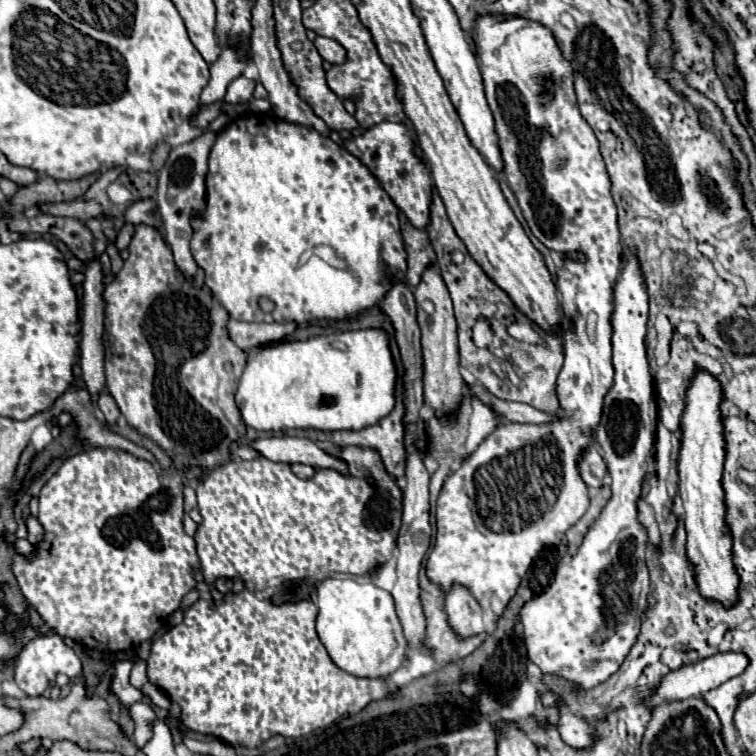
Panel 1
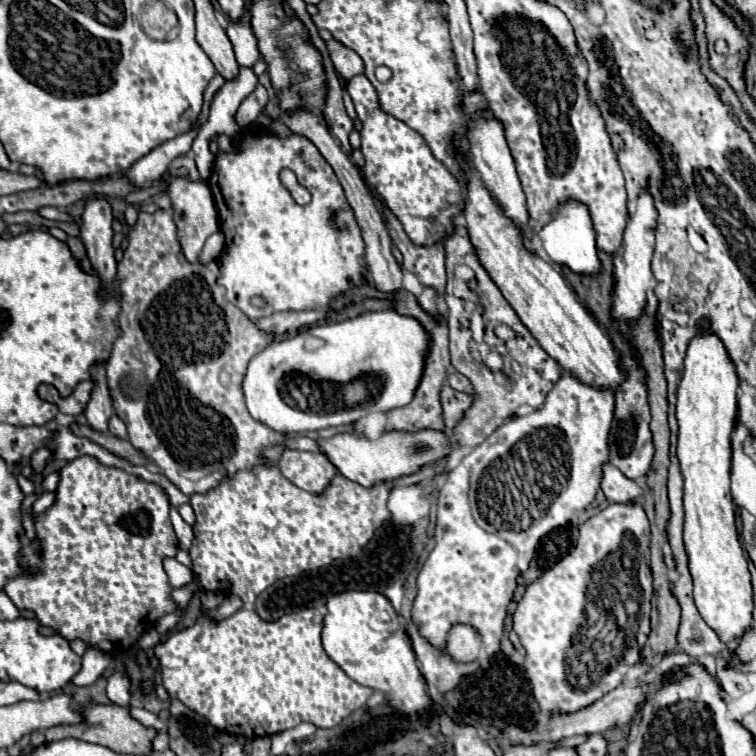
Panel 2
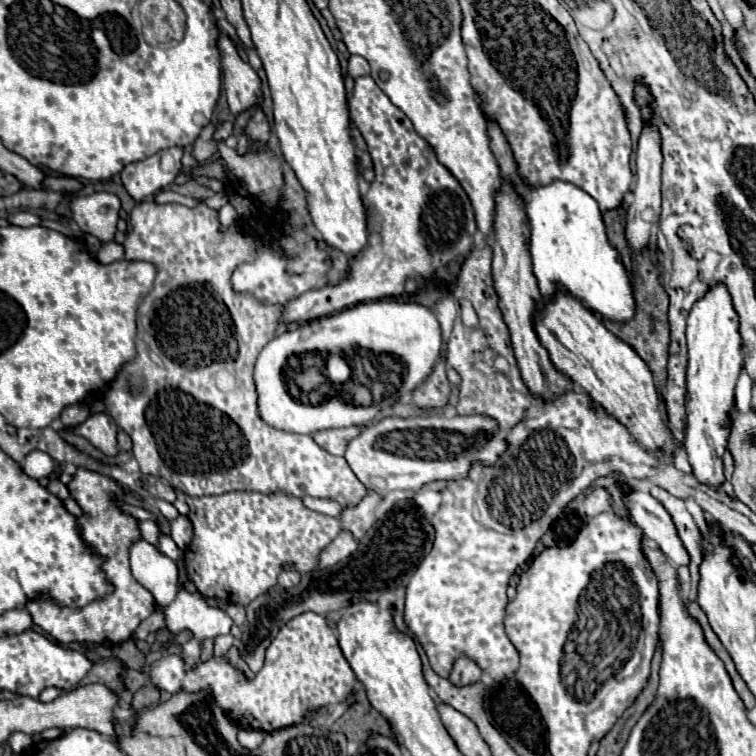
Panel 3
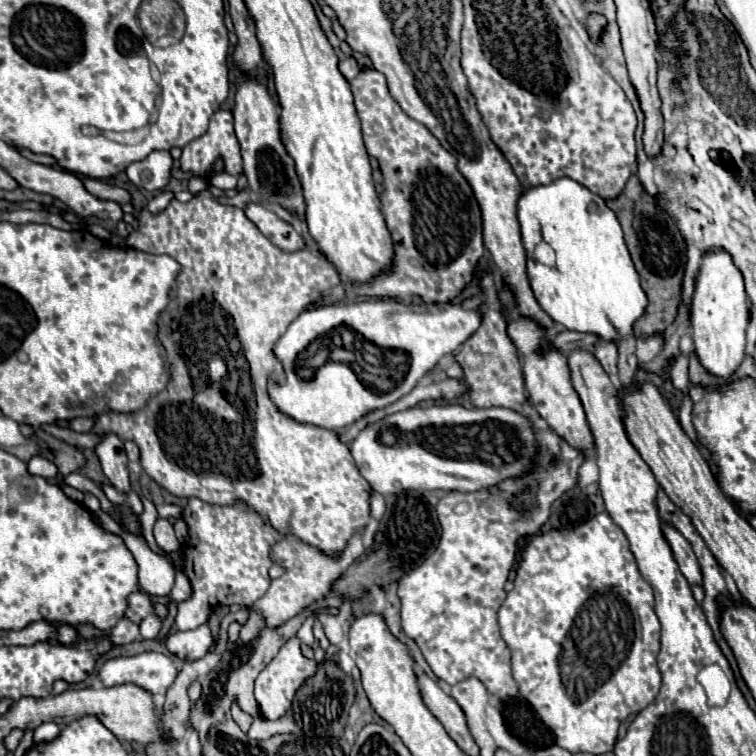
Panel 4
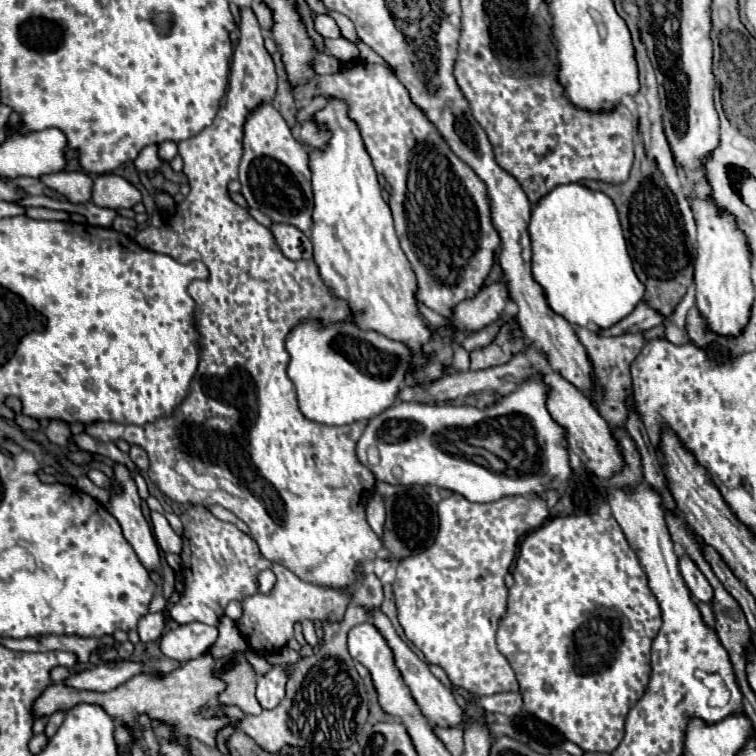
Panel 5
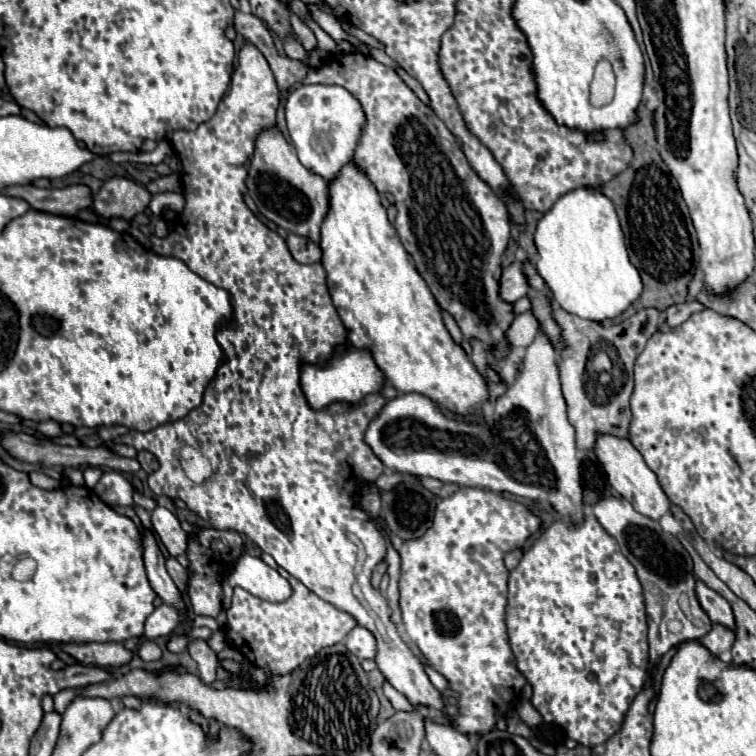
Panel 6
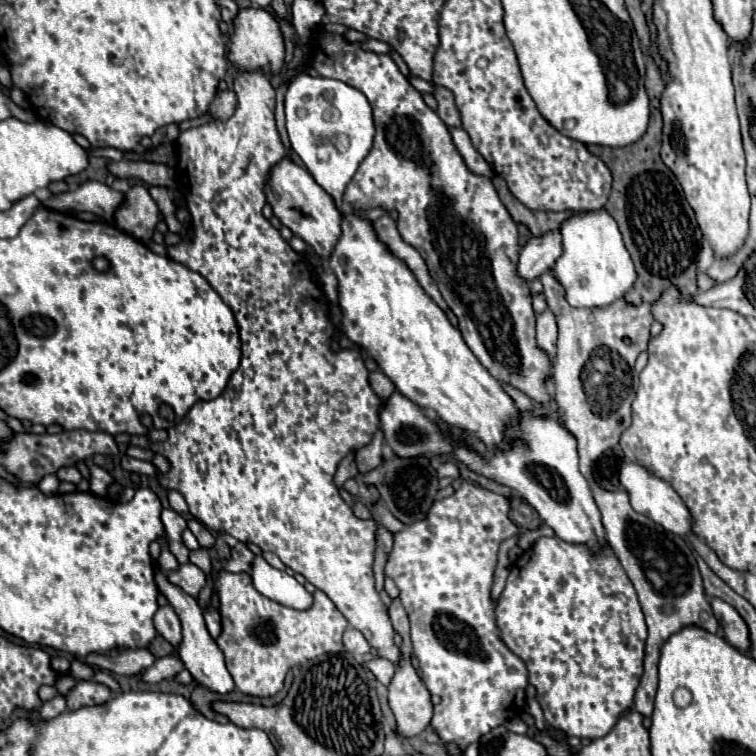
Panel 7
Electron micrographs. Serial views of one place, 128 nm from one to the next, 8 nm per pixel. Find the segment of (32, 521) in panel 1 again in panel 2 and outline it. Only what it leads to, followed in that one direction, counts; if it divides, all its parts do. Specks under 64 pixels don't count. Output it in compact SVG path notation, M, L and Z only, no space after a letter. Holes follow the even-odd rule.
M52 492L42 494L42 496L32 504L32 514L40 514L40 512L44 512L46 508L50 508L50 506L52 506L52 500L54 500L54 494L52 494Z

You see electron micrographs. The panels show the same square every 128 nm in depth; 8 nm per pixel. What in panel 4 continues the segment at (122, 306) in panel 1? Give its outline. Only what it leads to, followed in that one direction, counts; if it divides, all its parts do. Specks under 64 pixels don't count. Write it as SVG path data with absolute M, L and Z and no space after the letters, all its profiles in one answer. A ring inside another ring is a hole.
M202 192L198 194L194 200L190 202L178 202L178 200L172 200L168 204L166 210L162 210L160 214L152 214L148 212L146 208L140 210L138 214L138 230L134 230L128 238L126 238L126 244L134 250L140 250L140 252L148 252L148 254L166 254L170 258L174 258L182 270L178 272L176 276L176 286L172 292L170 292L170 302L168 306L164 308L164 312L160 314L160 318L156 320L156 342L162 344L164 352L166 352L166 358L168 358L168 384L162 392L158 392L156 396L152 396L144 408L138 408L134 412L104 412L92 432L94 434L104 434L104 432L114 432L118 434L122 440L132 440L136 442L136 446L140 448L140 464L142 468L146 470L146 474L150 478L154 478L160 486L164 486L170 494L178 496L178 498L190 498L190 496L196 496L204 502L210 502L210 504L232 504L232 500L246 500L246 504L260 512L274 528L278 528L278 532L282 536L286 534L294 534L298 536L300 540L312 544L312 546L318 546L322 552L326 554L336 554L340 552L344 546L346 546L346 540L352 536L354 530L362 530L368 520L372 518L370 516L370 484L360 476L352 456L350 456L350 450L348 446L344 446L340 440L338 440L338 434L334 430L324 430L324 428L312 428L310 424L296 424L294 420L288 420L288 416L276 412L276 406L268 400L268 394L266 394L266 380L268 380L268 374L278 374L278 378L284 378L282 374L282 368L280 364L276 362L276 358L272 356L272 346L274 342L284 334L284 330L288 328L288 324L302 312L308 308L308 304L312 304L320 294L326 294L328 296L328 302L338 302L338 300L344 300L344 286L340 284L340 278L338 278L338 272L330 266L330 262L324 258L324 256L316 256L312 254L310 250L296 250L296 252L284 252L280 250L276 244L272 244L258 228L256 224L252 224L246 216L244 216L244 210L242 208L236 208L236 206L222 206L218 202L214 202L214 198L210 196L210 192ZM204 472L222 472L224 476L230 476L232 484L234 484L234 490L232 492L212 492L212 490L206 490L200 486L200 474Z

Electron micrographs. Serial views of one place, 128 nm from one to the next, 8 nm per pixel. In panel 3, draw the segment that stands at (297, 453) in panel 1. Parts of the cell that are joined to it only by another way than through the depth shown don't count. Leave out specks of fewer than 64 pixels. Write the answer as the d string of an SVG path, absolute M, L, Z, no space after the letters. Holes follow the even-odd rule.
M412 416L412 418L384 418L376 424L370 424L362 428L362 432L352 438L346 446L346 462L350 470L356 474L356 478L368 488L374 490L380 496L386 496L392 490L418 490L422 484L432 480L456 480L464 478L468 474L470 462L480 460L484 464L492 464L496 456L500 456L506 448L504 434L498 430L496 422L492 418L484 416Z

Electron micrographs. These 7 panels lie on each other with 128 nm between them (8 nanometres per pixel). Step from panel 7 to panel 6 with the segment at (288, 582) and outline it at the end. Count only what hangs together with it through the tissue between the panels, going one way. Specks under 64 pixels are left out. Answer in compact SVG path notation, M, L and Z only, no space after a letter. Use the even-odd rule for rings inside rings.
M246 552L240 556L236 570L223 580L225 610L231 606L231 598L236 586L268 602L282 602L292 594L292 588L286 578L282 578L274 568L266 566L258 556L250 556Z

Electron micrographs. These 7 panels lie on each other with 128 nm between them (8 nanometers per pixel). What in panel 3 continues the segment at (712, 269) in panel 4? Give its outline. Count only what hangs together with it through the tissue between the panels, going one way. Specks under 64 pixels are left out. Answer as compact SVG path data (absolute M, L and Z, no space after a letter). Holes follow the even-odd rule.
M718 284L708 290L708 294L694 304L688 316L686 328L688 340L688 368L686 368L686 438L684 448L692 474L700 484L706 484L714 490L720 490L724 484L724 452L730 438L730 412L734 408L734 386L742 370L742 352L740 352L740 334L736 328L736 312L732 312L732 298L728 296L726 286Z

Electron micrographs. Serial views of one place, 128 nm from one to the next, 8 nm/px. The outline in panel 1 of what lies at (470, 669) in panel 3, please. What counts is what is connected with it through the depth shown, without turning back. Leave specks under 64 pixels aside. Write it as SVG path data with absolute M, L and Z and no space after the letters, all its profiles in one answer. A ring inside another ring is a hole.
M454 584L446 596L446 612L448 622L460 636L474 636L486 632L482 606L478 604L476 596L462 584Z

